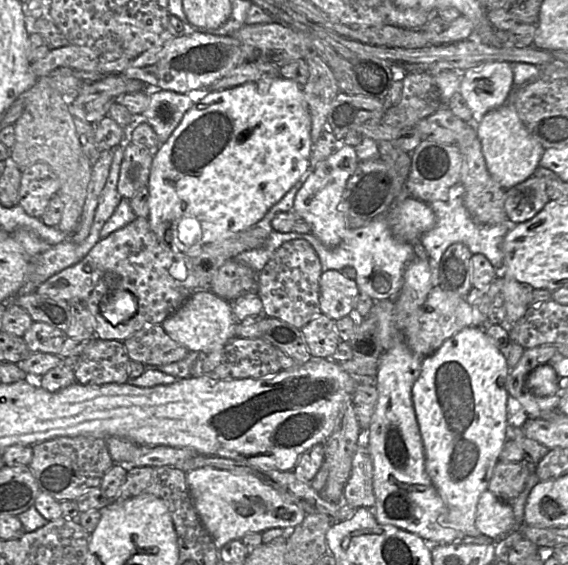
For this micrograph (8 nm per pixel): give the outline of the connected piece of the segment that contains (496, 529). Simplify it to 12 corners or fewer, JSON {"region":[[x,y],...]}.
{"region":[[486,489],[475,525],[498,540],[513,524],[511,505]]}

